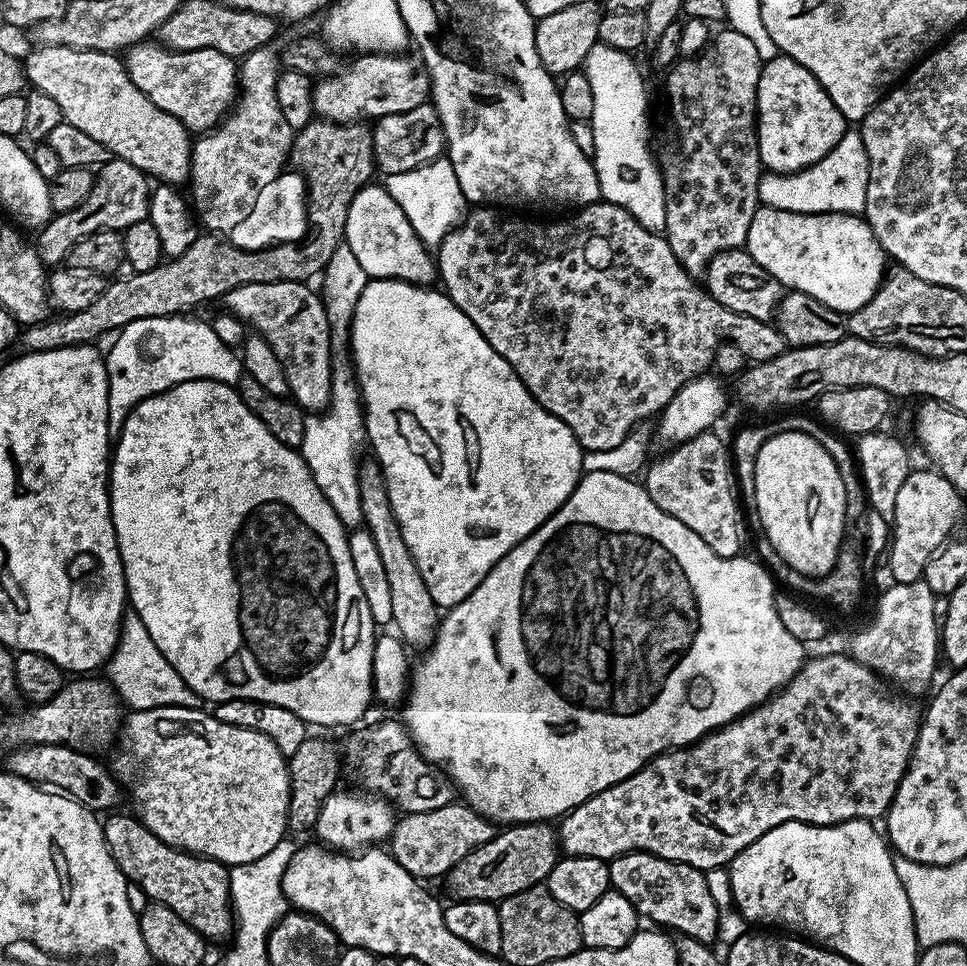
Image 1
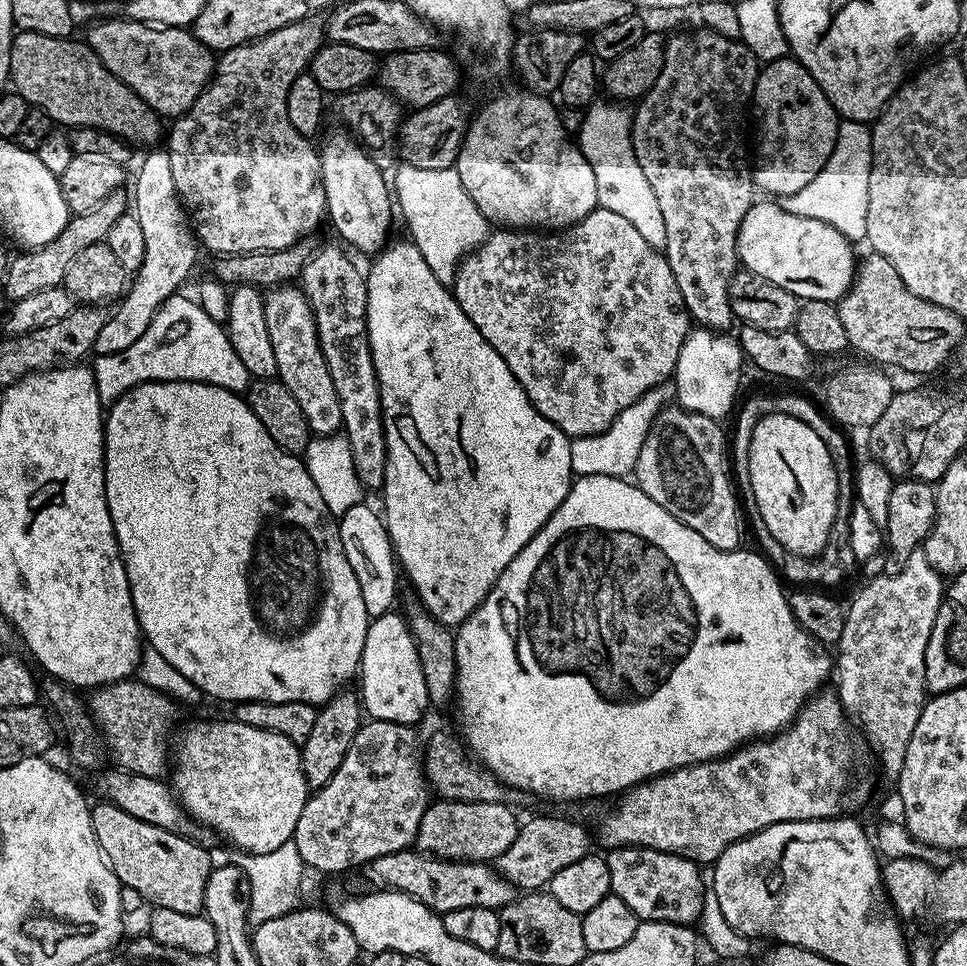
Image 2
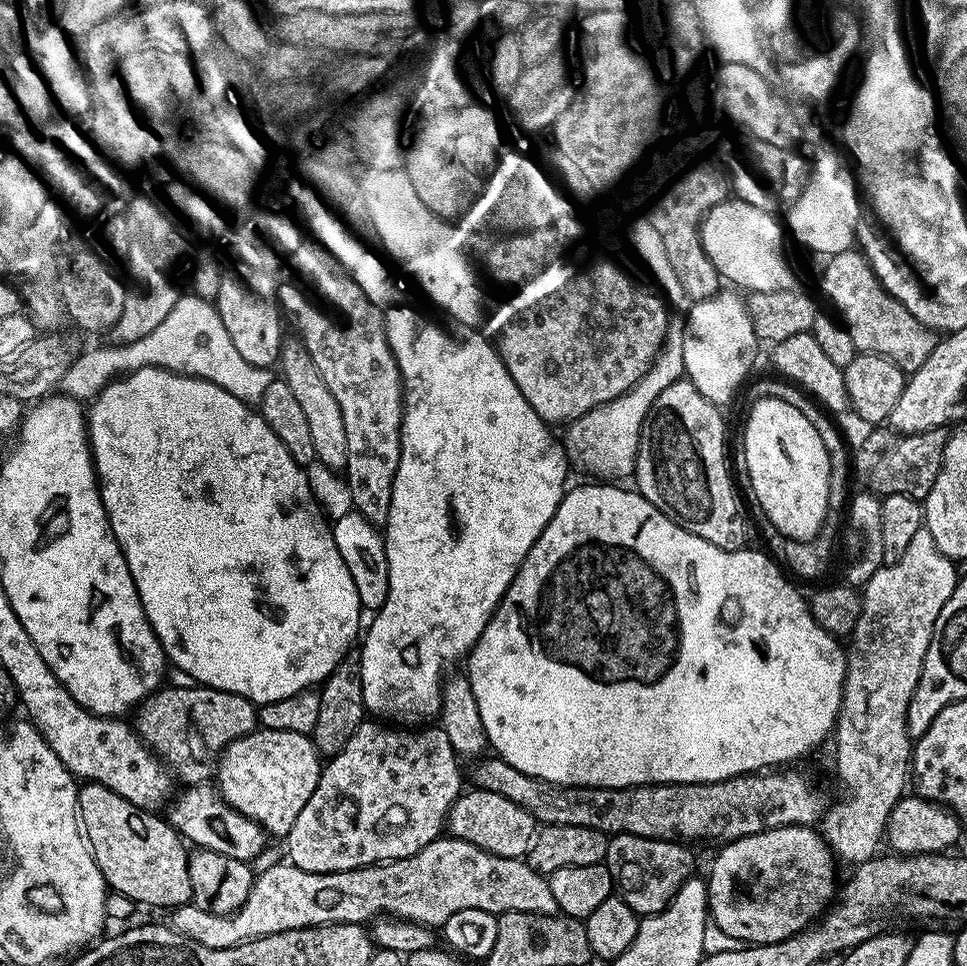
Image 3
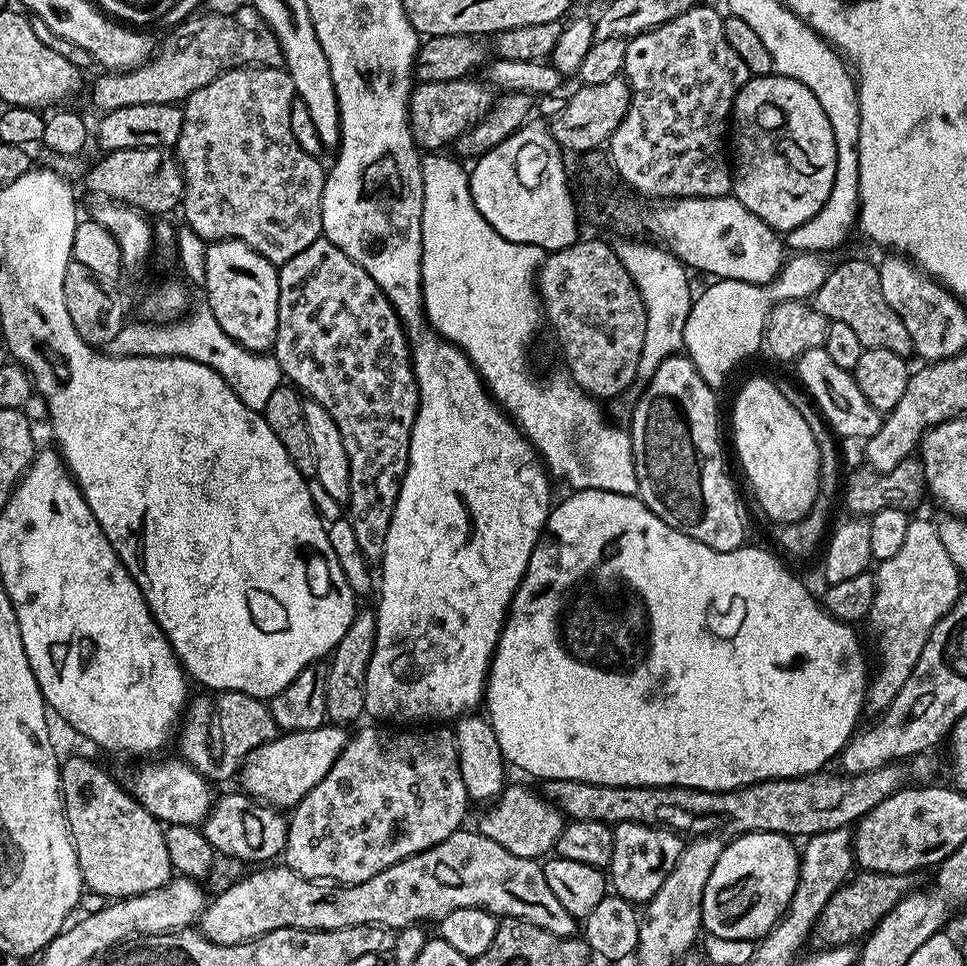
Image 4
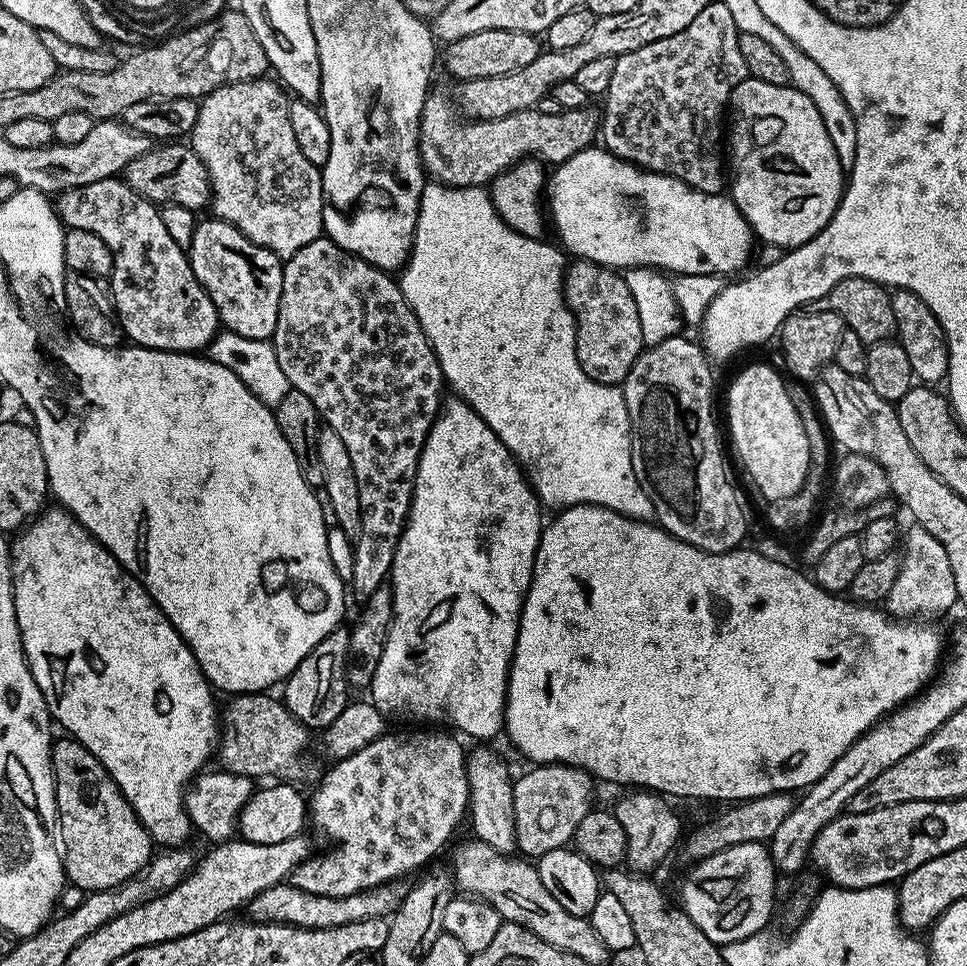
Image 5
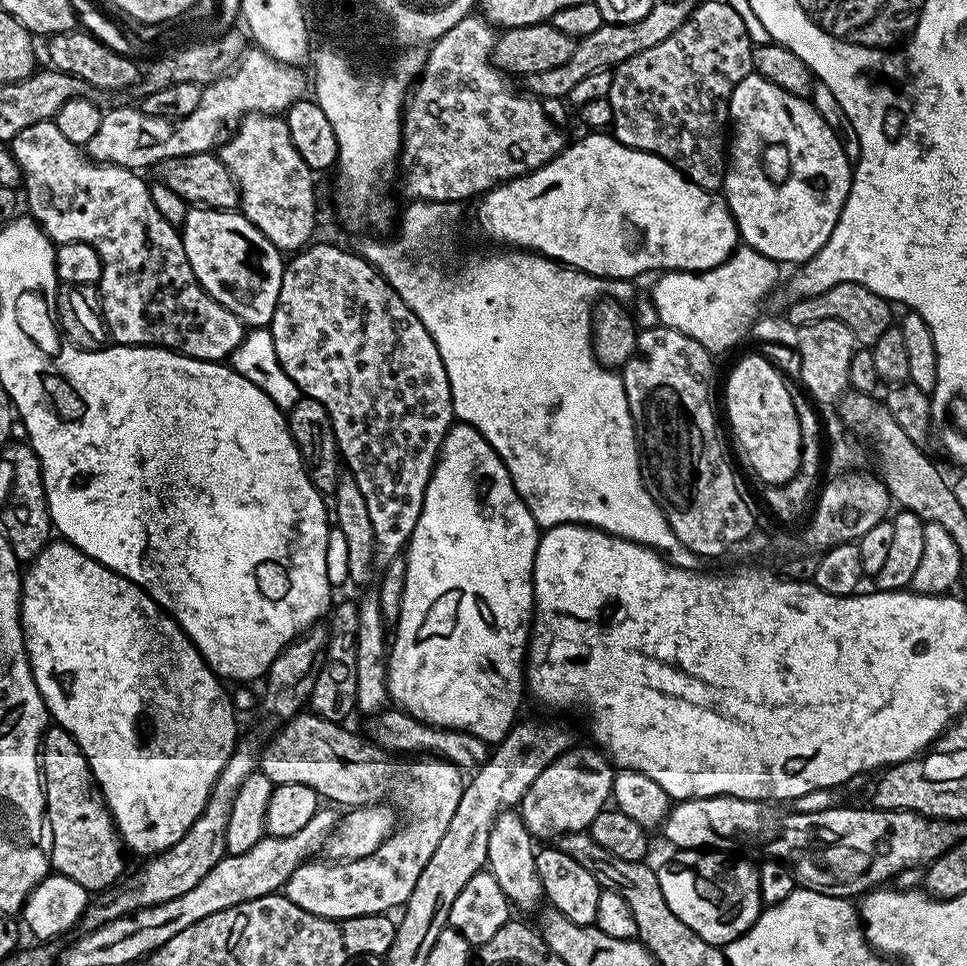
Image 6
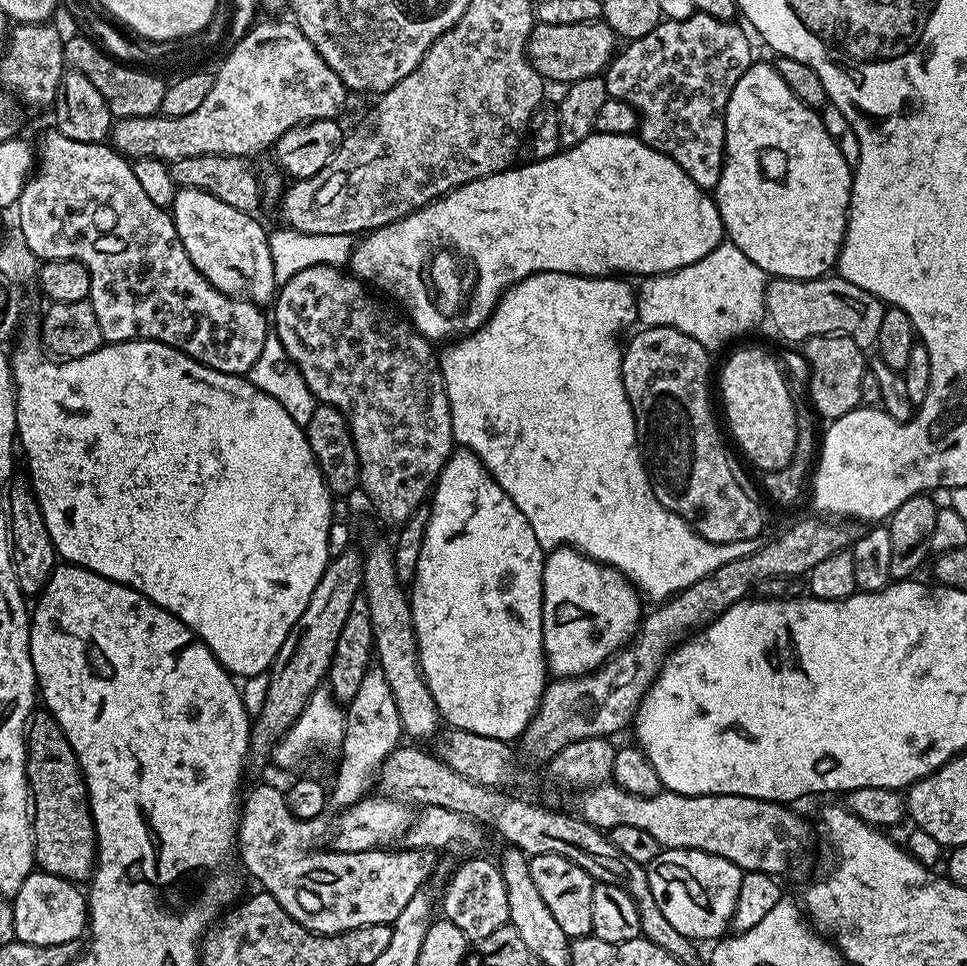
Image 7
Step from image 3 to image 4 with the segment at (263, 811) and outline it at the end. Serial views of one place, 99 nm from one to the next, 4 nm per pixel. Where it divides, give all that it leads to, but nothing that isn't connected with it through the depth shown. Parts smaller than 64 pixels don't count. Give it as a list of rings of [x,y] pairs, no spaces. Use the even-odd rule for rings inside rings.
[[[331,722],[314,730],[278,734],[244,759],[244,766],[238,773],[239,779],[244,779],[243,791],[277,810],[292,810],[322,782],[349,739],[343,727]]]

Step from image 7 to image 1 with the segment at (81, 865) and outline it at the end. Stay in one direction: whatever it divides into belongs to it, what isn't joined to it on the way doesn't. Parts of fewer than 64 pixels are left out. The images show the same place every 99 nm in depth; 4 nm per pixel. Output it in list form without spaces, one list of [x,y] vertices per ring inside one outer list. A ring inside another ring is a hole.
[[[135,815],[112,816],[103,821],[106,846],[129,885],[141,888],[149,901],[166,906],[182,918],[205,941],[220,940],[234,928],[228,868],[206,856],[194,856],[162,842]]]

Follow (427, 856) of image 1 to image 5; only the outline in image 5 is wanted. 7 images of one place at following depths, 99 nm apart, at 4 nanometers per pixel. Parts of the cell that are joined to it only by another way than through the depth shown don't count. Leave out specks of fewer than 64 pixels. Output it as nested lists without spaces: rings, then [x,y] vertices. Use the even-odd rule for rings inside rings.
[[[537,764],[529,769],[529,772],[517,775],[512,785],[514,830],[517,849],[525,857],[538,858],[550,850],[565,847],[575,837],[578,822],[582,822],[593,807],[594,777],[569,764]]]

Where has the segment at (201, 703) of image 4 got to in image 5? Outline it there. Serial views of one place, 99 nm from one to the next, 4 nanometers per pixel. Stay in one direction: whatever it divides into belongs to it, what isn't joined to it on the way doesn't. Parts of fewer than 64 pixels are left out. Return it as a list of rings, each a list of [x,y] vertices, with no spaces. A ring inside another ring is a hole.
[[[246,692],[243,694],[236,694],[231,697],[232,700],[218,716],[218,760],[222,763],[223,771],[233,772],[234,774],[242,774],[243,776],[250,776],[253,778],[259,778],[259,776],[276,776],[277,781],[280,782],[301,782],[312,772],[312,760],[308,757],[308,736],[310,736],[310,730],[302,722],[298,722],[298,718],[294,718],[294,714],[290,714],[290,710],[284,705],[283,699],[272,697],[272,694],[265,694],[262,692]]]

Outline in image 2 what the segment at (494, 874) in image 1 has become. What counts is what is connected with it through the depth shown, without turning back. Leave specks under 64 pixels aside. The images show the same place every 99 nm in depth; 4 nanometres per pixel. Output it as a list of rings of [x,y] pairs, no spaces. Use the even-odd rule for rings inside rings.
[[[536,816],[523,821],[520,832],[509,848],[494,861],[496,871],[502,873],[517,890],[544,890],[548,883],[566,866],[589,855],[593,837],[576,820],[564,816]],[[589,836],[589,837],[588,837]]]

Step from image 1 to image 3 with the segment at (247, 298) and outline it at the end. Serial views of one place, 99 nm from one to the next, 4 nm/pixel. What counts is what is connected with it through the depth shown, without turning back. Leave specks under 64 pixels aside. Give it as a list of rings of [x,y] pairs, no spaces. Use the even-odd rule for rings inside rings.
[[[292,338],[289,344],[287,341],[281,347],[278,364],[279,367],[284,367],[282,379],[286,382],[286,386],[290,386],[294,399],[300,404],[306,422],[310,425],[316,460],[333,470],[344,469],[348,459],[346,458],[346,422],[342,422],[342,410],[338,410],[338,402],[335,401],[334,394],[330,394],[326,382],[322,382],[318,370],[314,370],[314,362],[310,362],[310,354],[301,346],[299,339]]]

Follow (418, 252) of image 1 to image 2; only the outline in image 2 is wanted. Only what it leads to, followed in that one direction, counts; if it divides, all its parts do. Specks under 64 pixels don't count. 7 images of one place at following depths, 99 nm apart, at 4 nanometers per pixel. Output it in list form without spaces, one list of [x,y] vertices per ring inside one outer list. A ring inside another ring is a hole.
[[[347,131],[336,132],[328,140],[325,148],[319,149],[320,180],[324,183],[324,207],[327,219],[332,219],[336,232],[345,240],[345,245],[353,244],[360,252],[376,254],[389,243],[388,231],[392,228],[392,212],[394,216],[394,196],[390,184],[384,181],[380,173],[381,165]]]

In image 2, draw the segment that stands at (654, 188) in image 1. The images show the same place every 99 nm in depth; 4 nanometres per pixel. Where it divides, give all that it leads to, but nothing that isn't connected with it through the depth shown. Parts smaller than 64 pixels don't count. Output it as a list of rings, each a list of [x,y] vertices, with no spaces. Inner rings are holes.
[[[593,103],[585,111],[583,126],[578,133],[580,153],[586,162],[590,162],[590,170],[594,170],[599,207],[622,214],[622,218],[628,219],[652,248],[662,250],[666,246],[666,226],[662,223],[662,210],[658,210],[658,198],[654,198],[654,190],[650,190],[650,182],[646,182],[638,158],[634,158],[629,113],[624,113],[619,103],[600,103]]]

